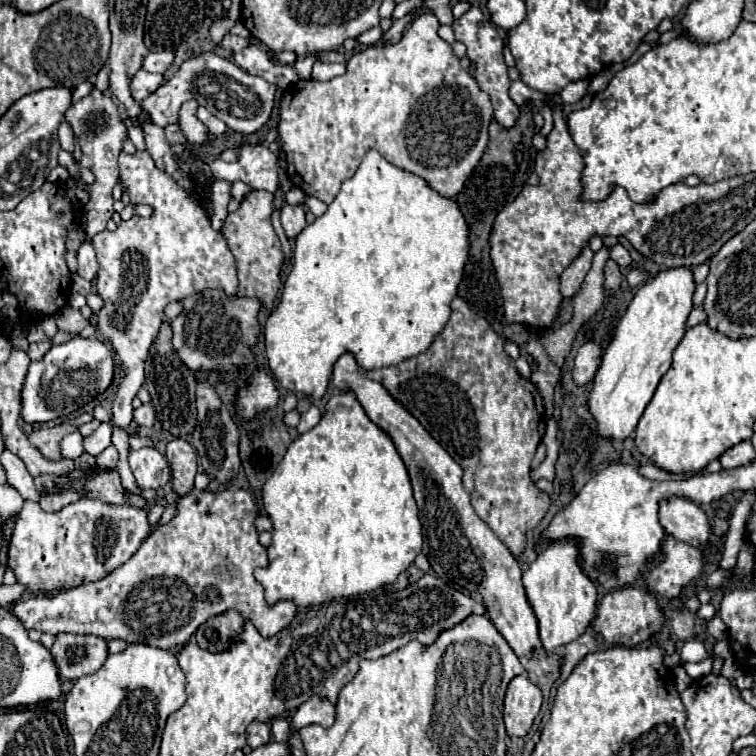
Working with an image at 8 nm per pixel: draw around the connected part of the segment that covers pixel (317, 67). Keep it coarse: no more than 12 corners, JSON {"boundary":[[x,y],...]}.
{"boundary":[[316,62],[314,80],[330,80],[346,72],[346,64]]}

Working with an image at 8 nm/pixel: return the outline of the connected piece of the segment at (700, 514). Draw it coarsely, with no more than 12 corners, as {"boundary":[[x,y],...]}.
{"boundary":[[688,498],[660,504],[668,536],[706,548],[706,512]]}

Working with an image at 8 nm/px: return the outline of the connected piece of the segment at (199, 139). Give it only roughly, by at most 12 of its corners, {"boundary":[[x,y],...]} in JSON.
{"boundary":[[184,102],[180,128],[188,142],[208,142],[206,126],[194,116],[198,102]]}

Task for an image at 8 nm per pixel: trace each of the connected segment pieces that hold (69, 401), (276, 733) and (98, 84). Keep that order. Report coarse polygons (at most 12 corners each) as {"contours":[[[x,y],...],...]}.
{"contours":[[[74,336],[32,362],[22,420],[70,416],[110,386],[110,346]],[[286,718],[272,722],[272,738],[286,742],[290,738],[290,722]],[[108,64],[96,74],[94,88],[108,90],[110,68]]]}

